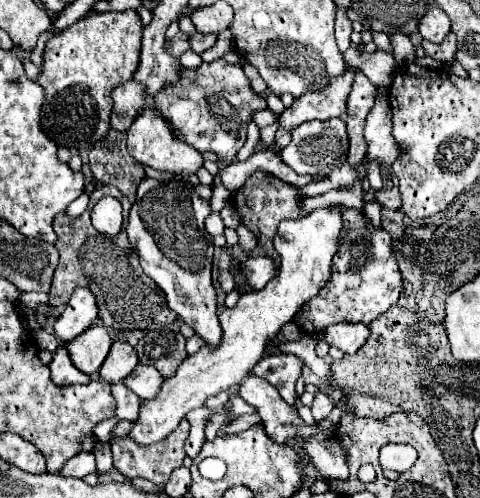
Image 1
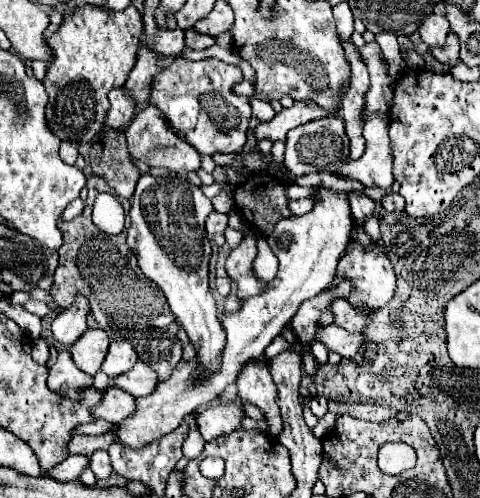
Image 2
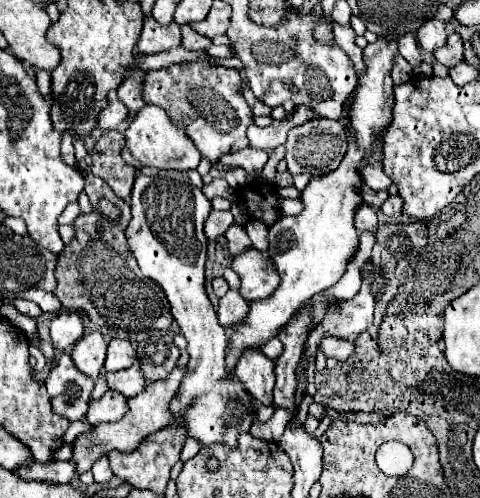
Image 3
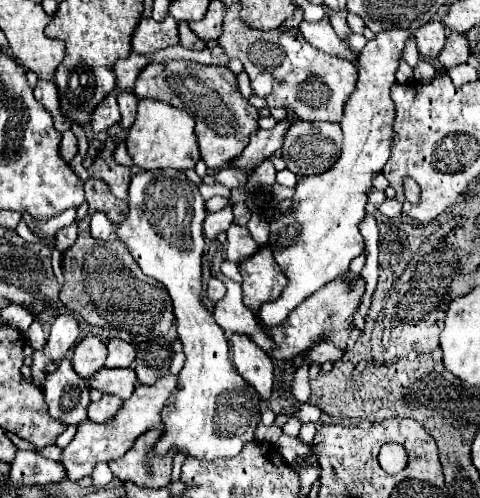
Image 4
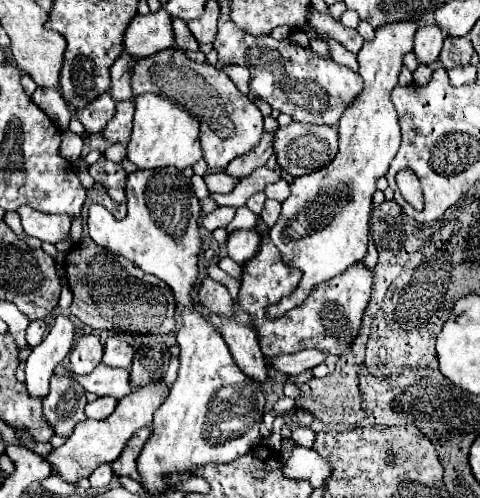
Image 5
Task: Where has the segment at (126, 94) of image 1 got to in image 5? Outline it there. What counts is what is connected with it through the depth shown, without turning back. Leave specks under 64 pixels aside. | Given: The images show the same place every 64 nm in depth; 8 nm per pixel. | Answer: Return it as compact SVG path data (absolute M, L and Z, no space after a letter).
M102 94L92 104L76 110L74 116L82 122L82 126L84 126L86 132L100 134L104 130L104 124L112 118L114 108L116 108L114 100L108 94Z

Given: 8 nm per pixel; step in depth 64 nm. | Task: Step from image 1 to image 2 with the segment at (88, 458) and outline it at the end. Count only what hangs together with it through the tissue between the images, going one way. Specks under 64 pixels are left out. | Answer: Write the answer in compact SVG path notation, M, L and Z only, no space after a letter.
M68 456L64 462L56 464L54 468L48 470L48 476L54 478L54 480L60 480L60 482L72 482L80 476L80 472L84 468L88 468L90 460L84 460L84 456Z

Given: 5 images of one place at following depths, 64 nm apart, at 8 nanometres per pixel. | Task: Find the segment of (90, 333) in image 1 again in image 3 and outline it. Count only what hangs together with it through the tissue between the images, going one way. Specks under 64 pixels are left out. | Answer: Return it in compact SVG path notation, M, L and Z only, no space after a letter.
M90 332L82 336L72 348L72 360L76 368L90 378L96 378L100 374L104 358L106 358L106 340L102 338L100 332Z

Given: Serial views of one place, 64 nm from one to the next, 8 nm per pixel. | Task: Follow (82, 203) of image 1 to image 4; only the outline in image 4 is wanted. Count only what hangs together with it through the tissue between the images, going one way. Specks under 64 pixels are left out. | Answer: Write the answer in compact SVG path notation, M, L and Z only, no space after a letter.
M70 208L68 212L62 212L62 214L54 216L54 218L48 218L48 220L32 218L32 216L28 216L28 212L24 212L22 218L28 224L28 228L30 228L32 234L40 232L40 238L54 238L58 234L58 230L62 230L62 228L66 228L66 226L70 226L74 222L76 210Z

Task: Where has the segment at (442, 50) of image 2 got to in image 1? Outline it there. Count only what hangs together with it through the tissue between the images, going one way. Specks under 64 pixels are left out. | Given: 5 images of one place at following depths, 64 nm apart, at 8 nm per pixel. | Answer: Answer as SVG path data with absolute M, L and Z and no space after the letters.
M450 32L442 44L432 44L432 42L422 42L422 48L424 52L434 58L434 60L440 60L444 64L452 64L454 62L454 56L456 56L456 36Z

